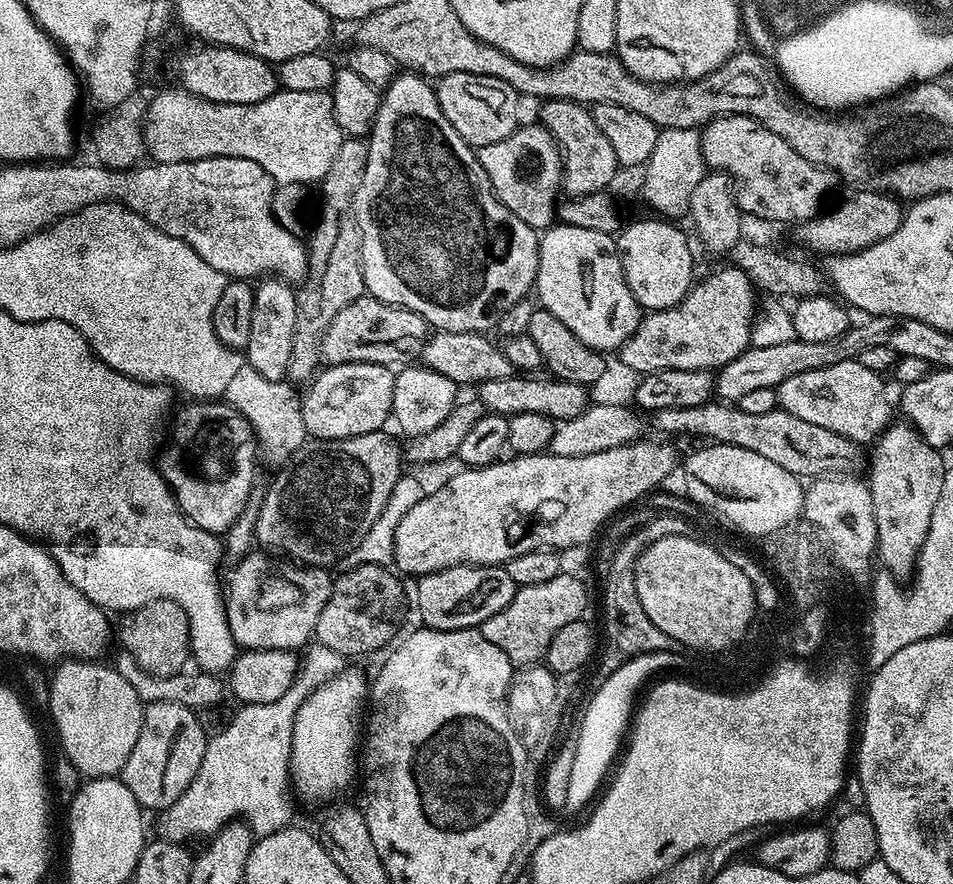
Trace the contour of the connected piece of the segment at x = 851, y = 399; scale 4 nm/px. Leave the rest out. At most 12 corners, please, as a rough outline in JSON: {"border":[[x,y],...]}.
{"border":[[859,360],[794,374],[779,407],[868,446],[893,419]]}

